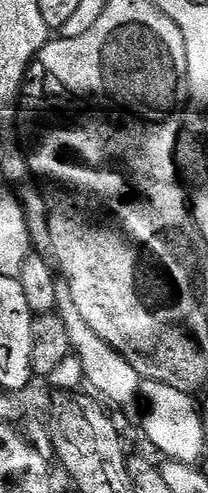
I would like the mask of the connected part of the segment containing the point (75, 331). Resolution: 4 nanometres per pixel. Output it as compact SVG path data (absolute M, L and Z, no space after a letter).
M60 274L57 275L55 281L58 299L56 303L57 313L66 323L72 351L82 362L84 379L87 385L90 388L92 386L94 388L92 390L103 399L108 398L122 408L130 408L135 403L137 405L142 383L141 376L137 374L137 371L134 370L121 352L114 350L104 339L99 338L98 334L94 333L90 324L86 322L86 318L83 317L83 313L80 313L78 307L74 304L68 280Z

